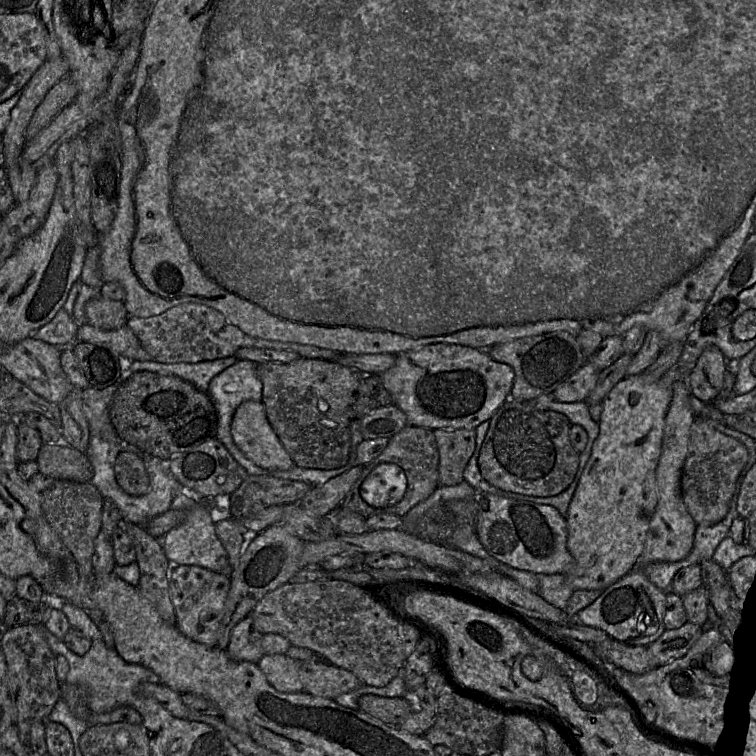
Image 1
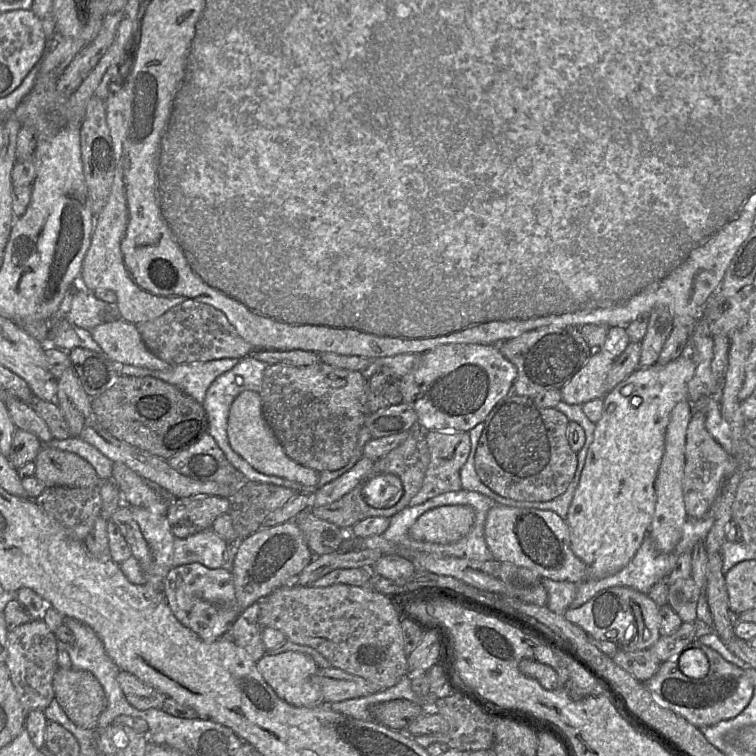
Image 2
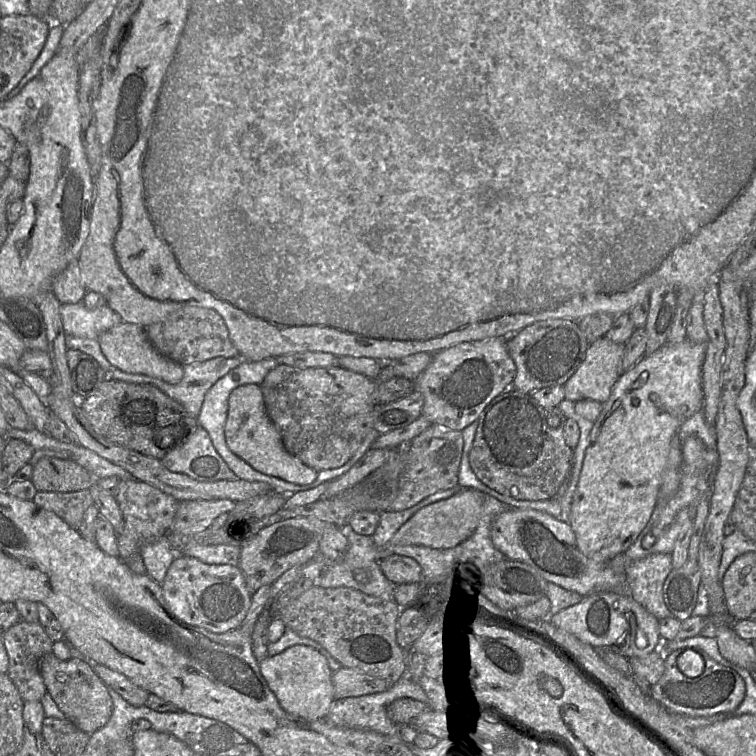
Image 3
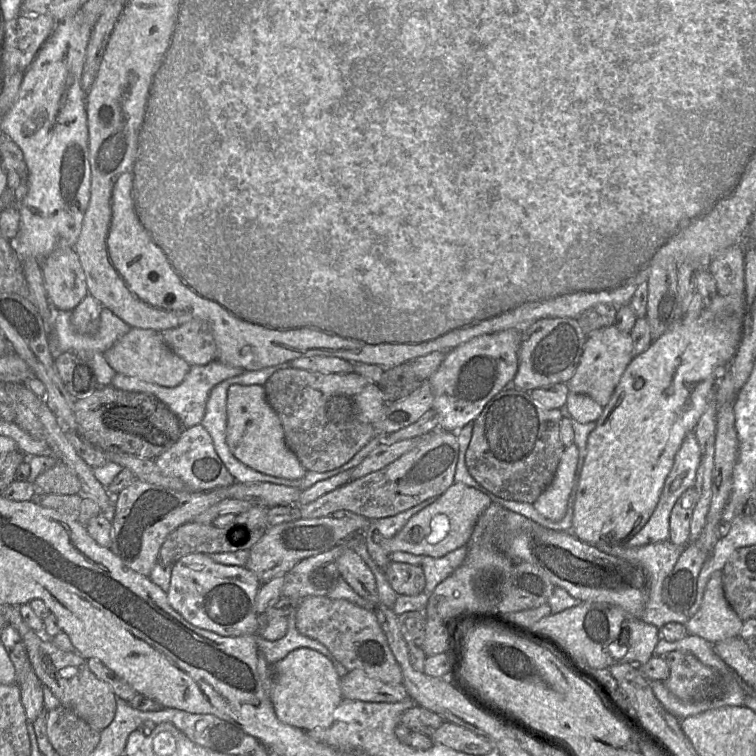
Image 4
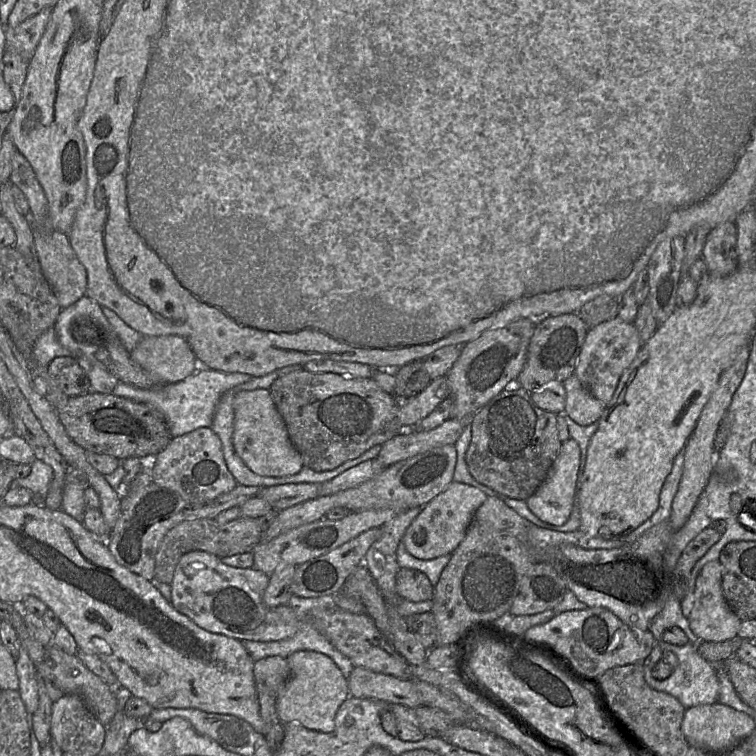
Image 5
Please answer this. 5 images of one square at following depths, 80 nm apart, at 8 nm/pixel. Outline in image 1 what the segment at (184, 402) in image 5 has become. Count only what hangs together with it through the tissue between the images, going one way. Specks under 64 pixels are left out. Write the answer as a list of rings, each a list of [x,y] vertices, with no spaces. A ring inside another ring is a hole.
[[[235,356],[202,361],[198,363],[159,363],[156,361],[130,361],[121,359],[120,381],[130,377],[135,372],[148,371],[160,375],[177,376],[201,392],[207,392],[211,380],[237,361]]]

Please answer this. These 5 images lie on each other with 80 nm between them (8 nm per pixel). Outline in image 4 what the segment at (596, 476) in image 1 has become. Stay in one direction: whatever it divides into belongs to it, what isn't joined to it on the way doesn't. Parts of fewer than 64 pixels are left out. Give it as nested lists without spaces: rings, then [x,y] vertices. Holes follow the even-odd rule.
[[[745,293],[743,295],[717,294],[710,302],[704,305],[696,319],[677,318],[668,330],[658,339],[651,342],[650,346],[641,354],[635,356],[622,374],[618,385],[607,405],[604,406],[601,416],[596,421],[595,429],[589,434],[587,441],[587,454],[585,456],[579,486],[576,494],[571,532],[581,541],[590,544],[625,544],[649,520],[654,512],[665,480],[669,474],[675,455],[688,433],[693,432],[700,416],[703,414],[711,392],[717,384],[717,378],[732,361],[742,339],[745,316]]]

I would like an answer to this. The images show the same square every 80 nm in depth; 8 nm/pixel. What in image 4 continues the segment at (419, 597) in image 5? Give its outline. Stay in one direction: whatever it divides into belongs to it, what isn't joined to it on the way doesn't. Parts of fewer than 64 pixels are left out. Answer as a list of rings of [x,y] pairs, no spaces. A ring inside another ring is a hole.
[[[391,561],[383,572],[398,595],[412,596],[425,591],[425,575],[417,565]]]

